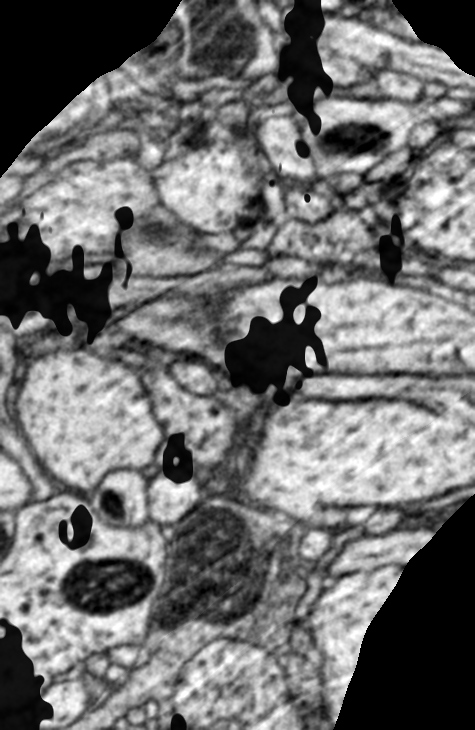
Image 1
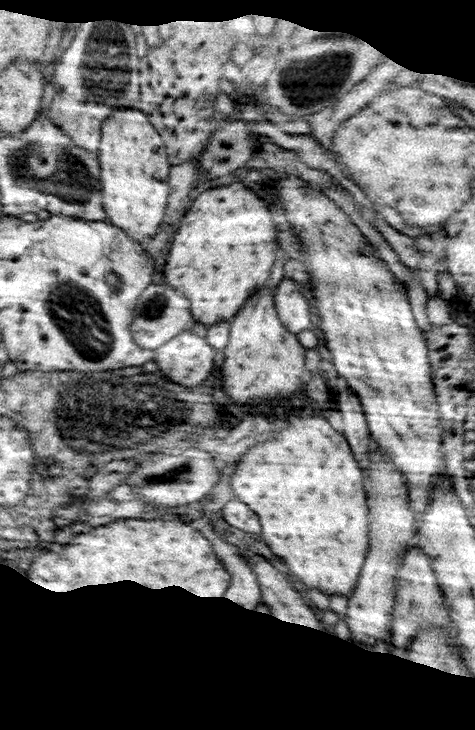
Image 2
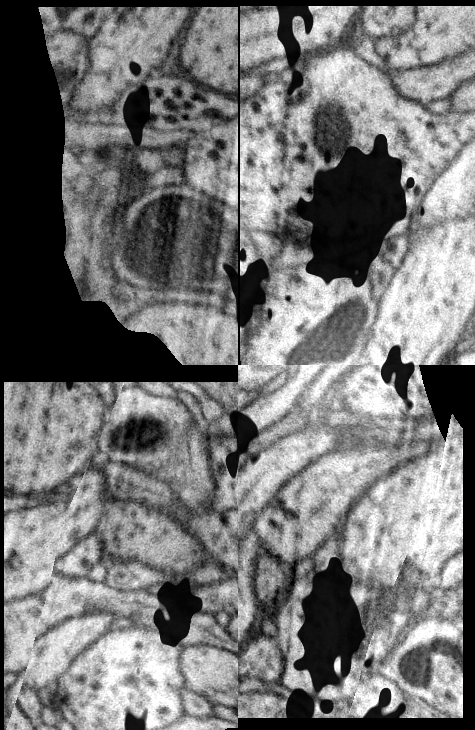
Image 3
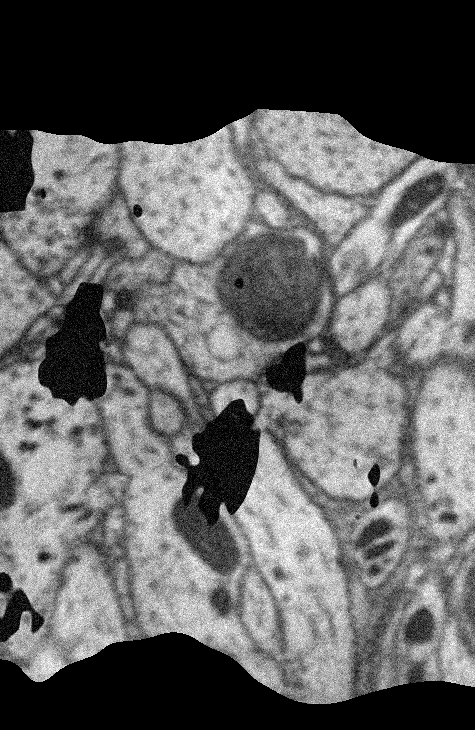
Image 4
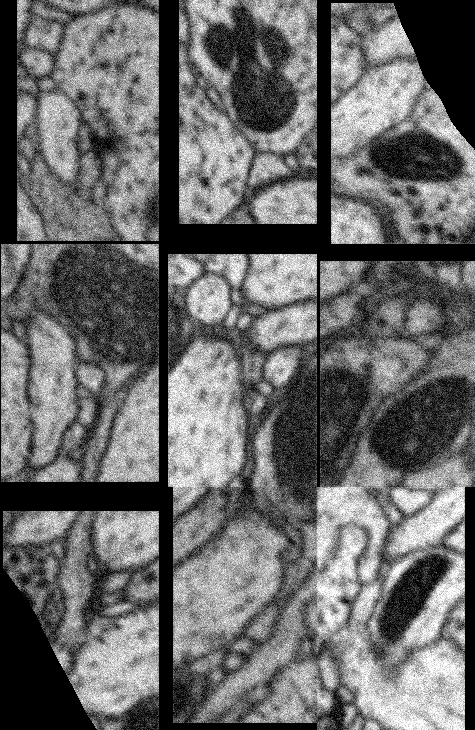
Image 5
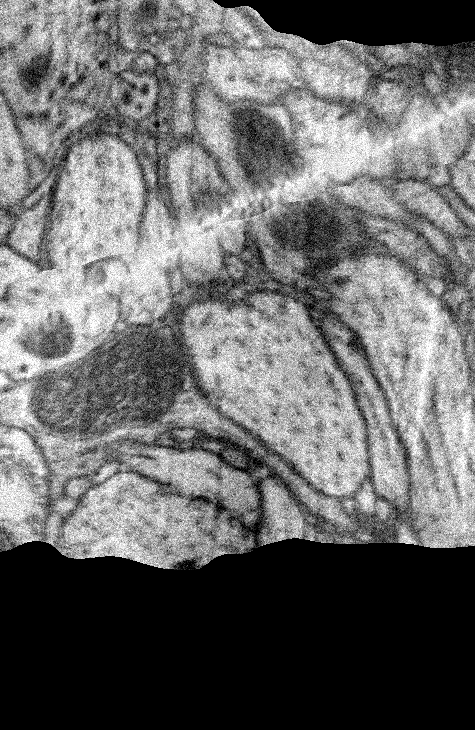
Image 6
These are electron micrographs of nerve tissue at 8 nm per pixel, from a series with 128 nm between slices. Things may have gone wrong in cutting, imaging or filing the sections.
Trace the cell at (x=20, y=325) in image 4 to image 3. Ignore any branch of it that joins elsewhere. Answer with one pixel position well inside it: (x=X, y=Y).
(x=425, y=85)

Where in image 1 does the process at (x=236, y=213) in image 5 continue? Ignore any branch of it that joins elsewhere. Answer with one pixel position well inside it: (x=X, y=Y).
(x=119, y=497)

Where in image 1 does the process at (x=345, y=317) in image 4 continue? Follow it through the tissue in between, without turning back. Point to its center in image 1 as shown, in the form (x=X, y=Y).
(x=174, y=493)

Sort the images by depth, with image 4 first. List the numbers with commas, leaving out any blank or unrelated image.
4, 3, 2, 1, 6, 5

